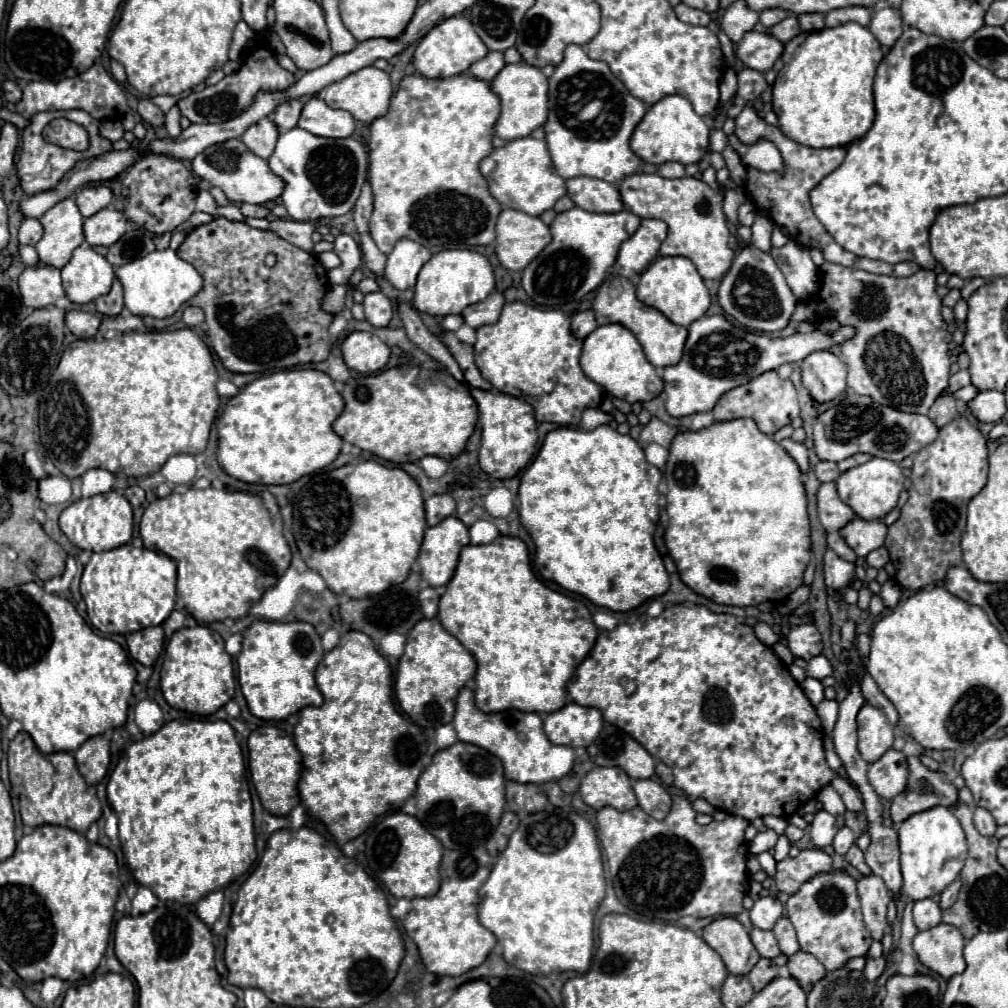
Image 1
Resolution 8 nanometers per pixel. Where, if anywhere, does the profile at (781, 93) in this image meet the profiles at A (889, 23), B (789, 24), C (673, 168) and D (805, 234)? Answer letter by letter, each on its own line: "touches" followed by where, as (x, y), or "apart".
A: touches (873, 35)
B: touches (792, 38)
C: apart
D: touches (806, 144)

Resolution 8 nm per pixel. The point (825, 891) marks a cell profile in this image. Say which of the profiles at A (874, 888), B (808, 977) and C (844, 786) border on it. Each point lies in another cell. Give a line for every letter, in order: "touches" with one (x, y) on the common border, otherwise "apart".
A: touches (861, 910)
B: touches (815, 958)
C: apart

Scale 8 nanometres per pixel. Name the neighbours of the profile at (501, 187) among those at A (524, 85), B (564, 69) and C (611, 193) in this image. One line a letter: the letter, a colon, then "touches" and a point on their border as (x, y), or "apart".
A: touches (518, 138)
B: touches (552, 162)
C: touches (566, 187)

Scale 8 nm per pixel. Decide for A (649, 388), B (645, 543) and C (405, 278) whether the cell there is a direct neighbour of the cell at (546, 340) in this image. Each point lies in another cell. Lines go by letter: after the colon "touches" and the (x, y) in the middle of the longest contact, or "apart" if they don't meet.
A: touches (585, 373)
B: touches (569, 425)
C: apart

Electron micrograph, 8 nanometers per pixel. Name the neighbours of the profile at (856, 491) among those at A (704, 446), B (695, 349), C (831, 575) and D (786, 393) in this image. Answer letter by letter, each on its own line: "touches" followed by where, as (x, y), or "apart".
A: apart
B: apart
C: apart
D: apart

